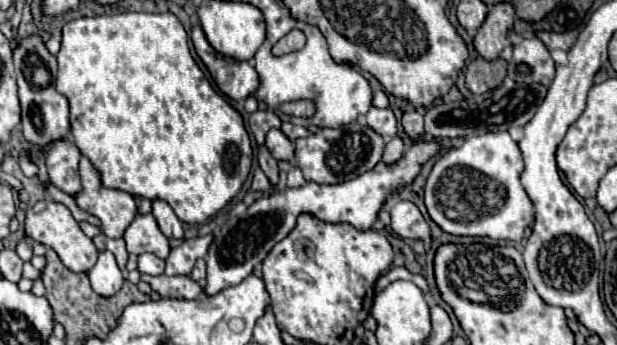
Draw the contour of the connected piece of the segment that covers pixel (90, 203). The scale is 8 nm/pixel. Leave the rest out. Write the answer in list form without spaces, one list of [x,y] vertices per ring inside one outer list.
[[[81,157],[79,161],[79,175],[81,191],[75,195],[77,205],[101,219],[103,233],[107,237],[123,237],[125,229],[137,215],[135,199],[125,191],[103,187],[97,169],[91,165],[87,157]]]

